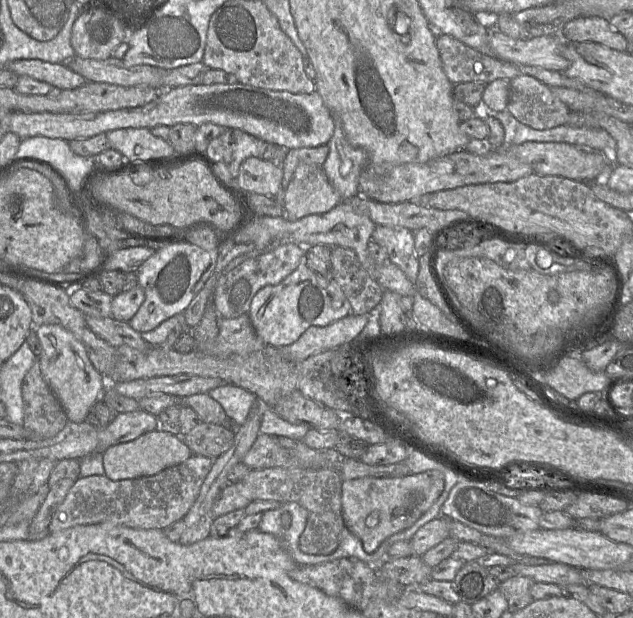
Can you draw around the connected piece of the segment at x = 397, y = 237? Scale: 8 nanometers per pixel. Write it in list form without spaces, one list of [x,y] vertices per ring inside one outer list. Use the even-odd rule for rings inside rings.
[[[376,225],[371,239],[386,250],[389,261],[399,267],[414,284],[419,273],[419,259],[414,246],[414,233],[404,227]]]

